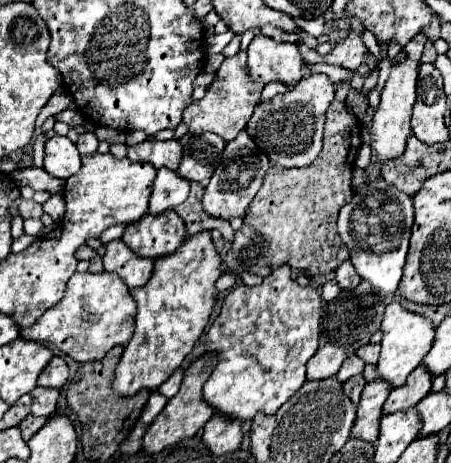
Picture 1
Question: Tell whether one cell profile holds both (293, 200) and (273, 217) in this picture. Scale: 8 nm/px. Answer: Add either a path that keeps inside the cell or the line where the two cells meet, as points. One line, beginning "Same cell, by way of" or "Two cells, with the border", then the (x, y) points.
Same cell, by way of (282, 209)

